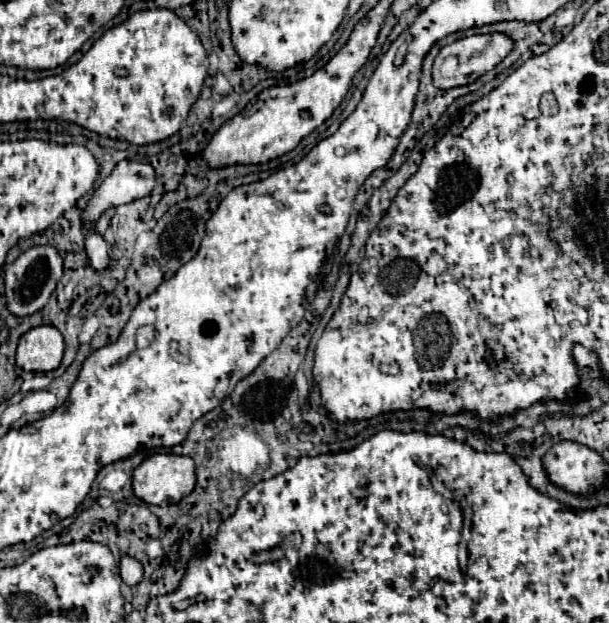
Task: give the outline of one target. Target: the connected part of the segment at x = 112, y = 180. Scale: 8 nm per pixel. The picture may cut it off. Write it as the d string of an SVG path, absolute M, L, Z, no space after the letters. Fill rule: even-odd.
M136 160L118 162L112 174L94 192L94 198L90 200L82 216L84 222L90 226L90 222L94 222L104 210L148 196L154 184L156 184L156 172L148 162L136 162Z

